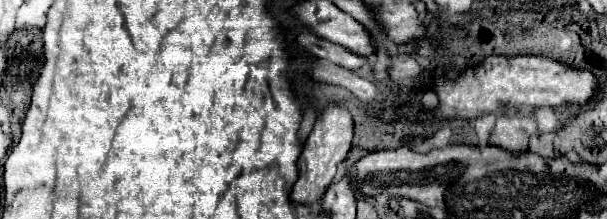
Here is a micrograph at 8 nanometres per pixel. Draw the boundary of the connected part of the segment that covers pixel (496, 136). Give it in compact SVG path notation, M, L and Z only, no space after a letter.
M501 115L489 135L489 143L499 145L507 151L523 151L527 149L531 135L537 135L537 125L531 117Z

